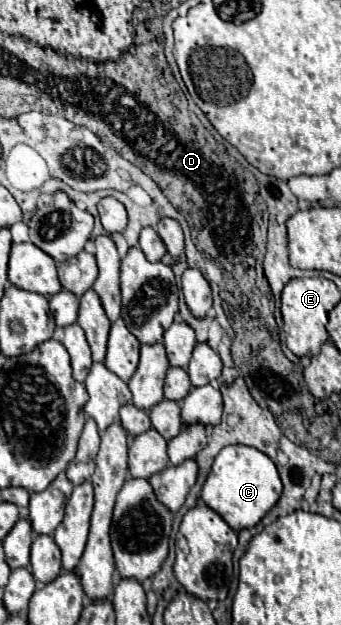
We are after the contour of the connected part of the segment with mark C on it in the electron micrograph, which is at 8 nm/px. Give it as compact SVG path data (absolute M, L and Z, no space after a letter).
M225 446L215 462L213 468L203 484L201 500L215 510L233 530L253 528L279 500L283 492L283 484L277 472L275 462L251 446Z

